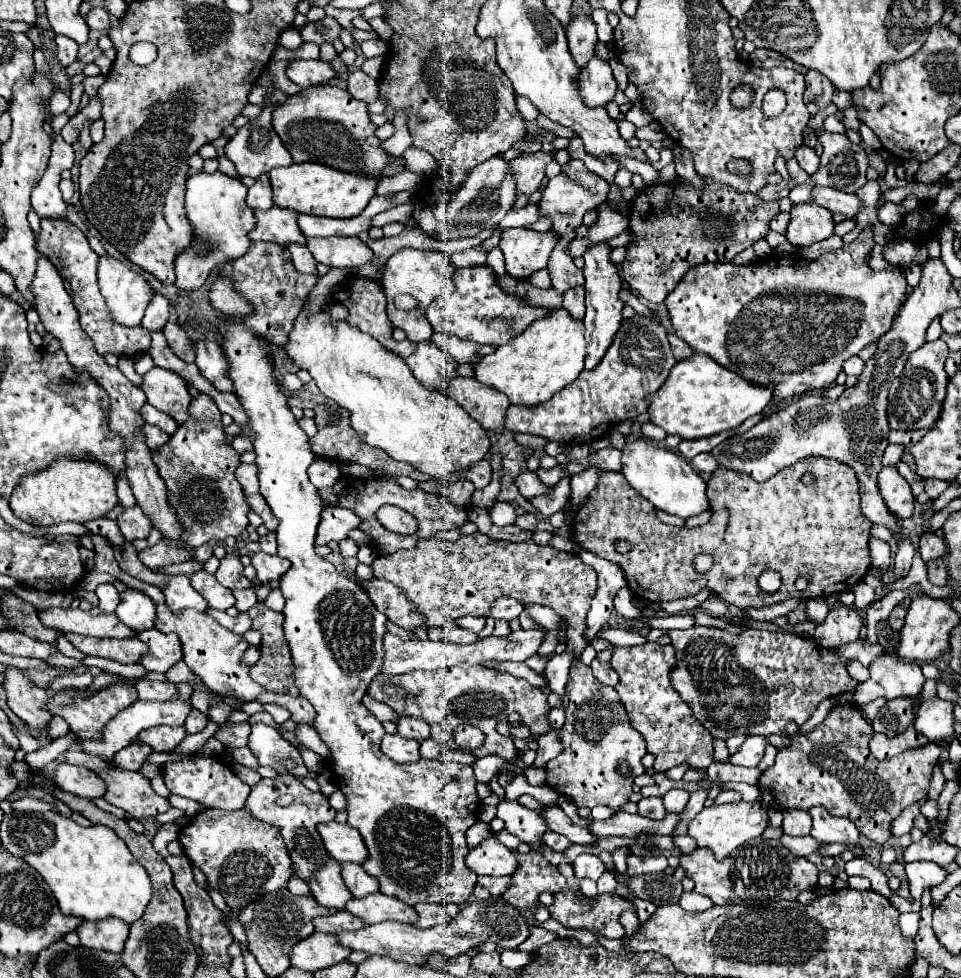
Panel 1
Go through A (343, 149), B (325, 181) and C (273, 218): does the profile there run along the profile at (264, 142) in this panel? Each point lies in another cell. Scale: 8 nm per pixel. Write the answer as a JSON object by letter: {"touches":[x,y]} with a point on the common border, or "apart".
{"A":{"touches":[279,135]},"B":{"touches":[280,166]},"C":"apart"}

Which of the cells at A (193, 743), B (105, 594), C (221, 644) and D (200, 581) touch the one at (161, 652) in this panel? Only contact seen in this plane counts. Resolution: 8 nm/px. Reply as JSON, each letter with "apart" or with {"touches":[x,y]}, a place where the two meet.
{"A":"apart","B":"apart","C":{"touches":[174,635]},"D":"apart"}

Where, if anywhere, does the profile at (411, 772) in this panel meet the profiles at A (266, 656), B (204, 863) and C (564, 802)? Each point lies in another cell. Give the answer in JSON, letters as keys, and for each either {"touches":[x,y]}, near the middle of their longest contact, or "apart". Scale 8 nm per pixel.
{"A":{"touches":[289,652]},"B":"apart","C":"apart"}

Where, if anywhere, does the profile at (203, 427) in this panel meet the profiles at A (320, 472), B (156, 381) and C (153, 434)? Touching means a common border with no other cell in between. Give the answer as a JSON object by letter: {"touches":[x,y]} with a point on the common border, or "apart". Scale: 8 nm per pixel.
{"A":"apart","B":{"touches":[189,413]},"C":{"touches":[163,445]}}

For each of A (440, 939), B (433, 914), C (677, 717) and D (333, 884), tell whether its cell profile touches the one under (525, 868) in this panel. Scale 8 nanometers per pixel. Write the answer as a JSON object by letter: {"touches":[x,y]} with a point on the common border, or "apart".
{"A":{"touches":[510,904]},"B":"apart","C":"apart","D":"apart"}

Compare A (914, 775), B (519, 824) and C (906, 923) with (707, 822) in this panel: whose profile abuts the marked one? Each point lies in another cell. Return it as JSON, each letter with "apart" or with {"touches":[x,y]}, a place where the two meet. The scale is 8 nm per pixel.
{"A":{"touches":[761,806]},"B":"apart","C":"apart"}

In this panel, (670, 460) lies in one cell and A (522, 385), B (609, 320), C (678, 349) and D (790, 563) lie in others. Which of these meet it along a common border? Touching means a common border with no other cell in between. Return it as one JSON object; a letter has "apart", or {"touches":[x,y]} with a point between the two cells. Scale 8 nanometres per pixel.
{"A":"apart","B":"apart","C":"apart","D":{"touches":[637,491]}}

